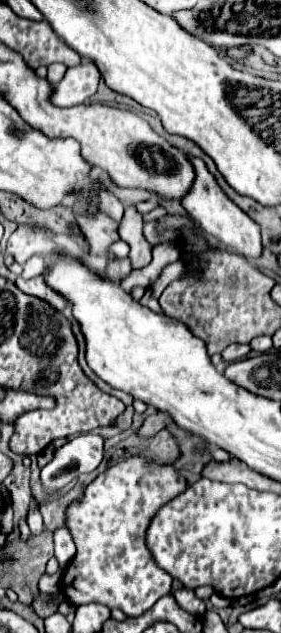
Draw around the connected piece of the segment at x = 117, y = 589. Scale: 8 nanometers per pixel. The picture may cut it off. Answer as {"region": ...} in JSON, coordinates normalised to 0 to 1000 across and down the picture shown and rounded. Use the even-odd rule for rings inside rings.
{"region":[[[505,717],[434,724],[377,746],[349,749],[299,771],[292,787],[256,790],[235,803],[235,834],[249,837],[270,859],[270,878],[249,885],[214,916],[214,932],[235,951],[249,951],[256,957],[349,951],[384,961],[427,961],[448,973],[505,973],[527,961],[555,954],[562,945],[591,942],[605,935],[612,913],[548,891],[512,859],[512,837],[534,825],[534,815],[548,815],[548,809],[577,796],[655,777],[662,768],[662,755],[619,736],[569,736]]]}

